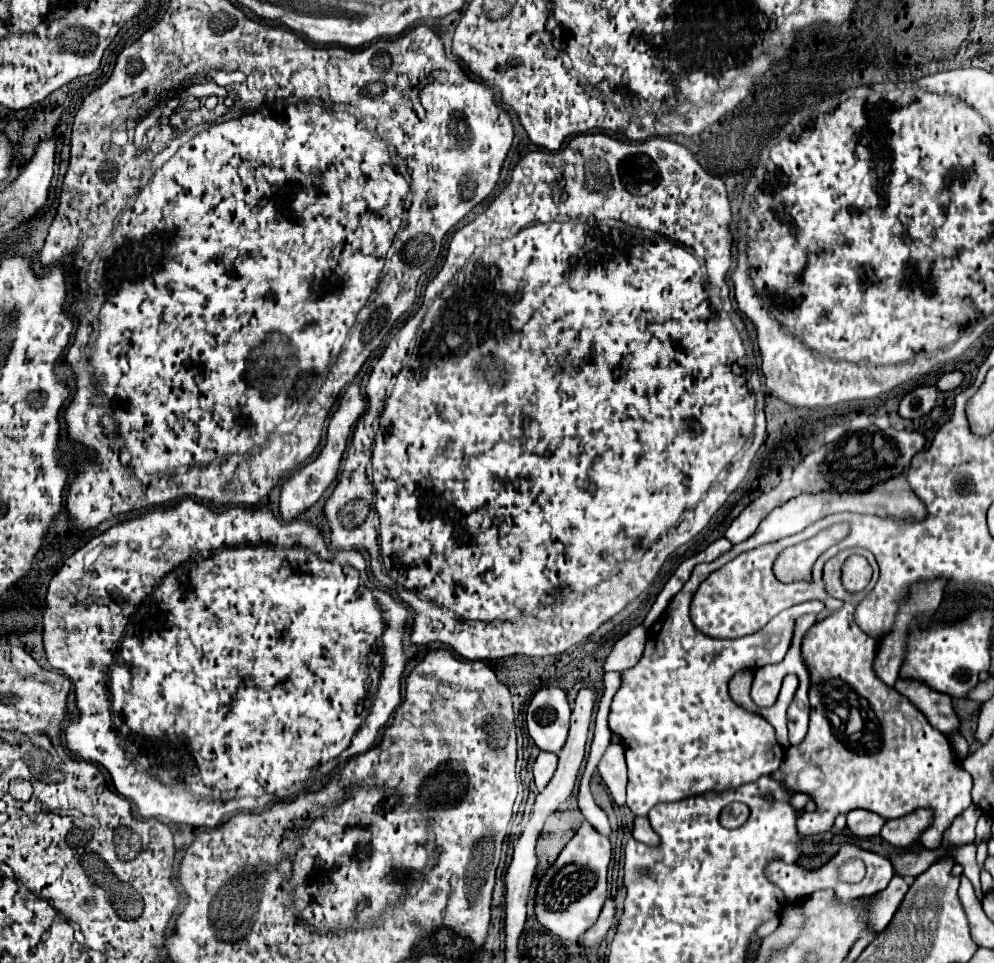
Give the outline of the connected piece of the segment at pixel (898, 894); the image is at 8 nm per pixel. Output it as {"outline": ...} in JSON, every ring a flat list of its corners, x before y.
{"outline":[[895,874,889,882,889,886,879,892,873,900,873,904,869,906,869,928,875,932,881,932,893,918,893,914,897,912,901,900,905,898,909,890,909,884,903,876]]}

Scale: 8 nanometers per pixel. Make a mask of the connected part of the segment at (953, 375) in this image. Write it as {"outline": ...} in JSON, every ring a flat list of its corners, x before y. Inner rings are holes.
{"outline":[[949,372,949,374,943,374,939,380,937,380,937,388,939,390,955,390,957,386,961,386,963,382,963,372]]}

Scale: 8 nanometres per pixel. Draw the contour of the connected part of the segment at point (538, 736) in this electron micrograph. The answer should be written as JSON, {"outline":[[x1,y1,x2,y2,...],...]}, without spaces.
{"outline":[[541,688,527,710,527,730,539,750,559,754,569,732,571,708,561,688]]}

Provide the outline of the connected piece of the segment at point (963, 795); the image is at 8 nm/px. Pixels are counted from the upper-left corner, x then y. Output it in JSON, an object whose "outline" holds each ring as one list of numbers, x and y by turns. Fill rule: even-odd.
{"outline":[[843,606,841,610,827,616,823,622,813,624,807,636,803,638,803,656,811,672,809,732,799,746,791,746,787,750,783,764,771,776,785,784,789,790,805,792,815,800,817,812,809,814,803,811,797,820,797,829,802,835,815,835,831,830,835,816,847,814,853,808,865,808,891,820,905,816,915,808,929,806,935,812,935,822,933,828,929,828,919,838,919,845,928,850,935,850,942,842,943,830,949,828,949,824,972,804,973,779,953,762,953,752,949,748,947,738,927,722,923,712,905,696,901,696,895,688,879,680,879,676,873,670,877,642,857,626,853,612,855,606],[837,704,843,708,857,708,863,718,863,730,855,734,845,734,845,722,835,714]]}

